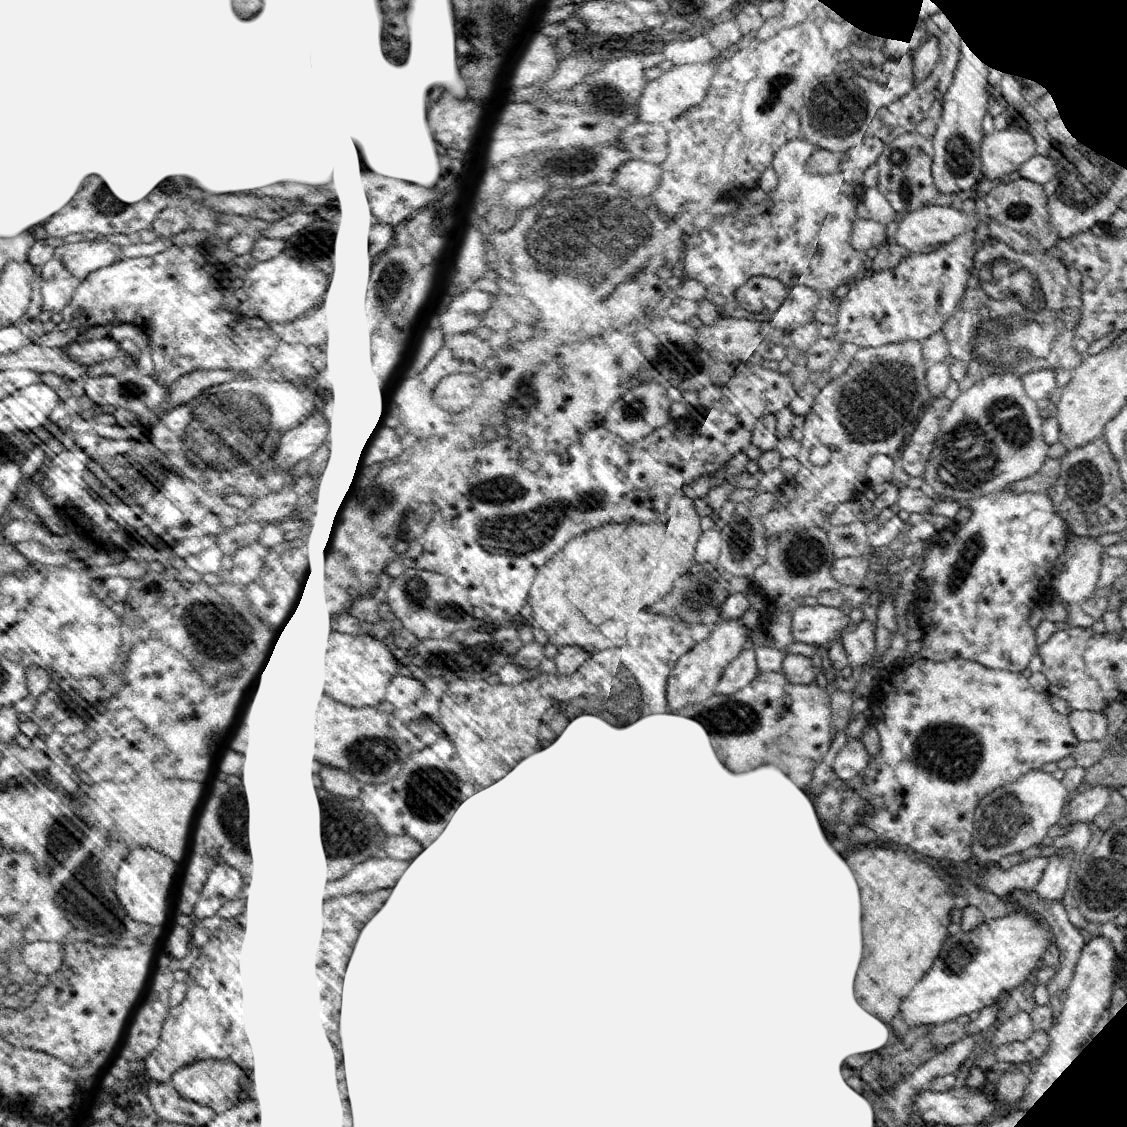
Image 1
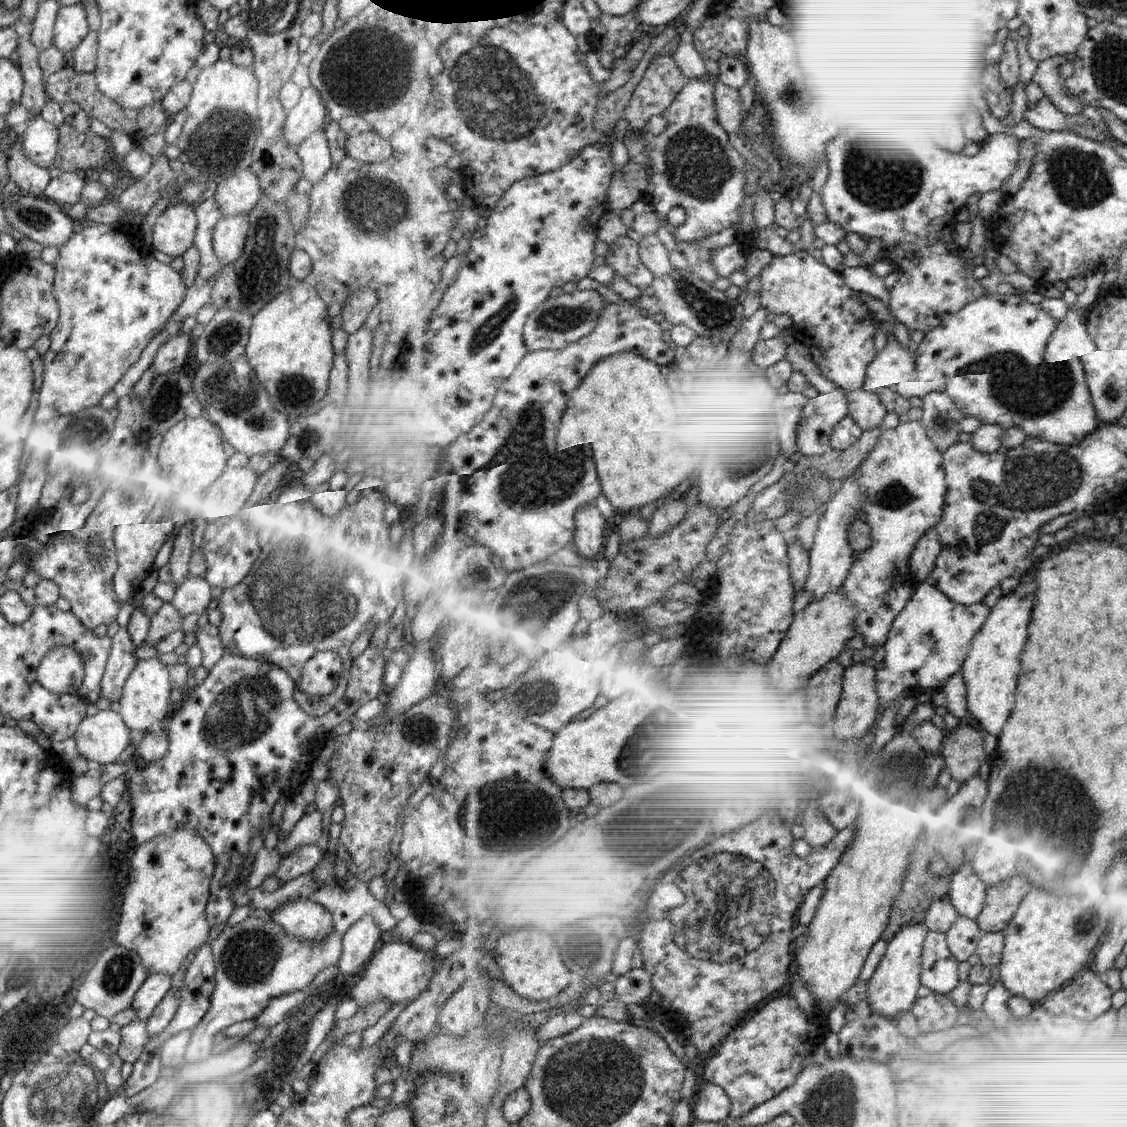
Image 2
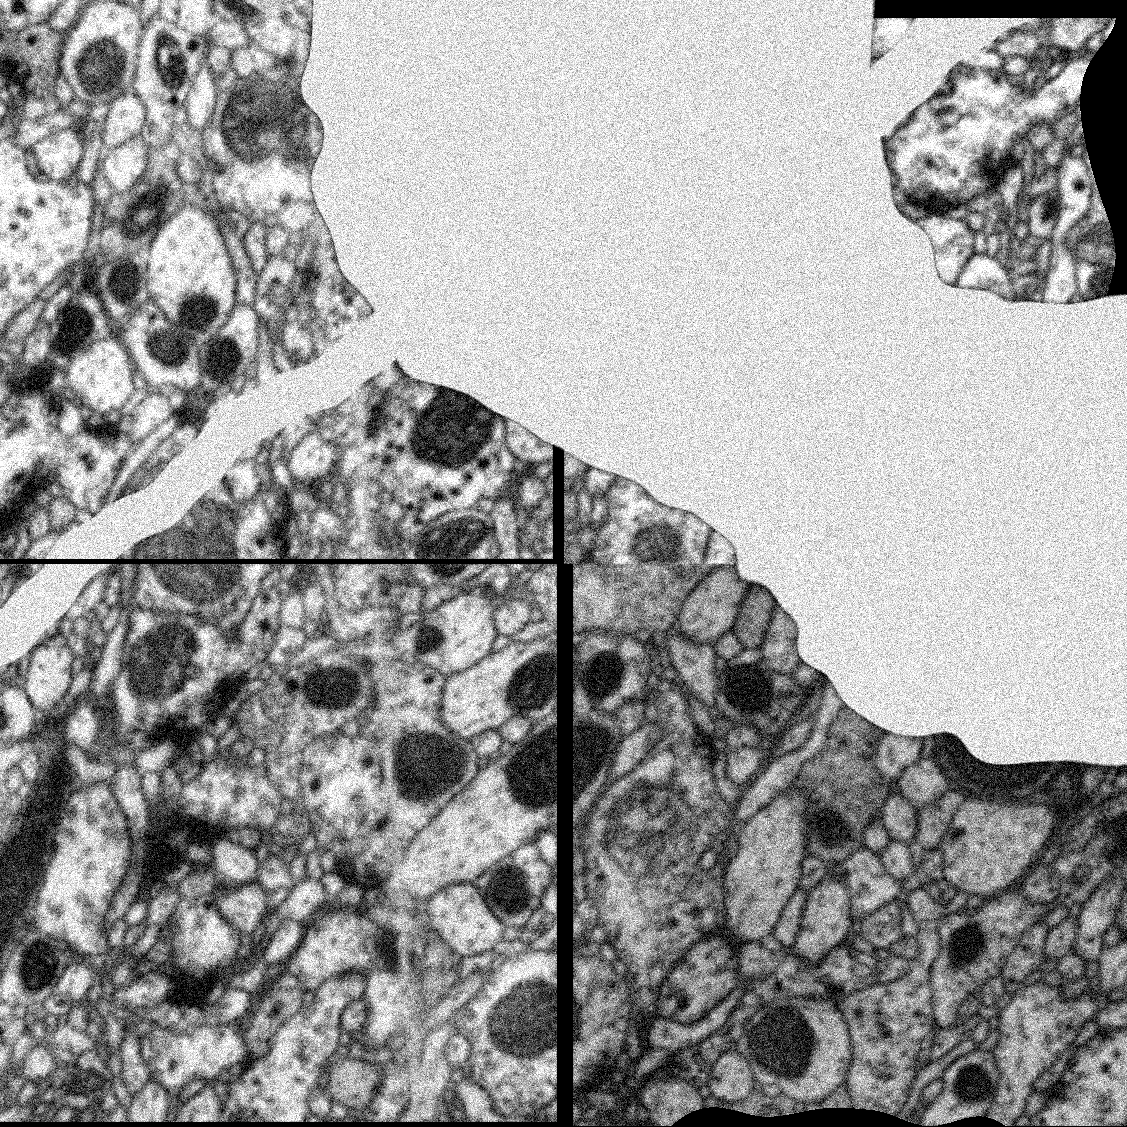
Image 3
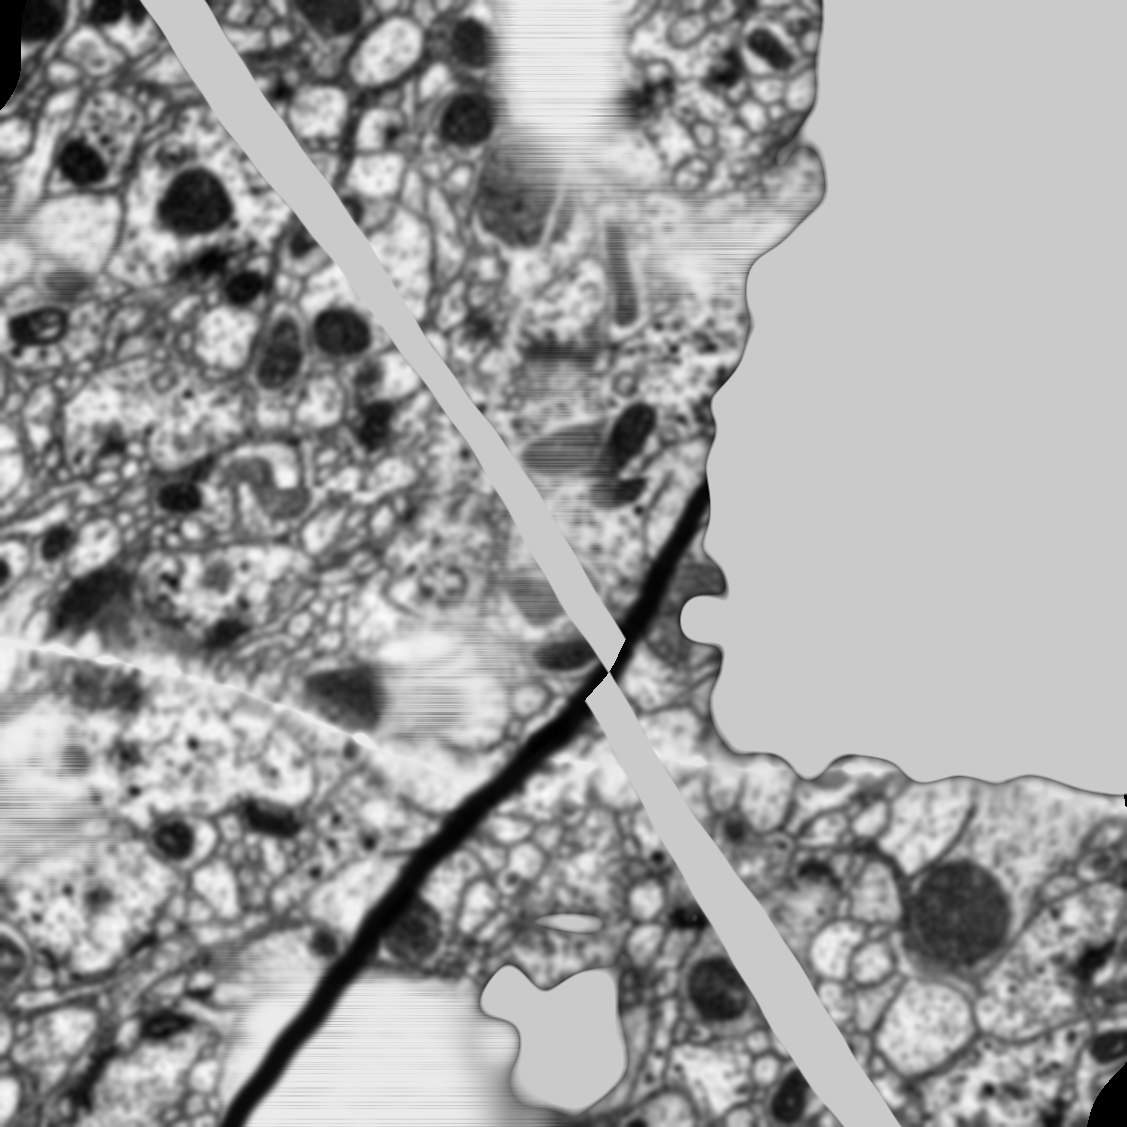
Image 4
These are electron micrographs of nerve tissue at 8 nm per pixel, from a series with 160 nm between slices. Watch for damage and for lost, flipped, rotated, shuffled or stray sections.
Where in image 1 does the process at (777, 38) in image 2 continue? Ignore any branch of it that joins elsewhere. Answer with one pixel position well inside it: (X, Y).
(991, 439)

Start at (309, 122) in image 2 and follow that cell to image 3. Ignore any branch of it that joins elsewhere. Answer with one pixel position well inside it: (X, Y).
(196, 16)

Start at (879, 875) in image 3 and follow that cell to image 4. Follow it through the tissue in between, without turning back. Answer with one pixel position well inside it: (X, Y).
(718, 1077)

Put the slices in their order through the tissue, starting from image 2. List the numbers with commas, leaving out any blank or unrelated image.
2, 3, 1, 4

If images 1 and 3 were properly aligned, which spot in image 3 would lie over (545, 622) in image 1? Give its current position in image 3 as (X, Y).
(541, 469)

